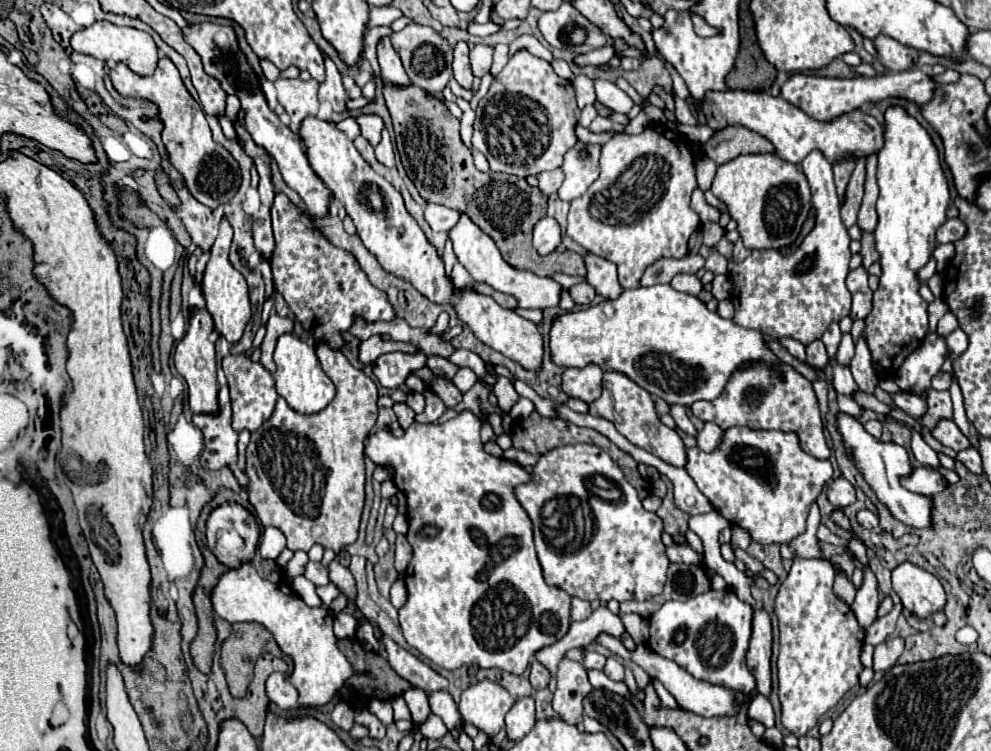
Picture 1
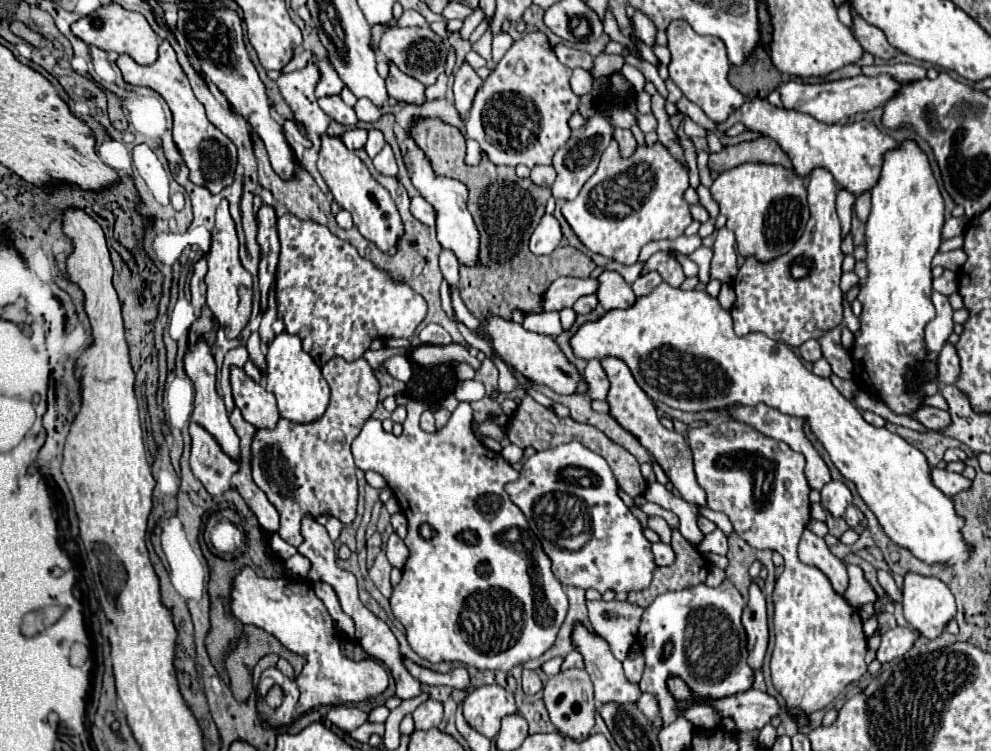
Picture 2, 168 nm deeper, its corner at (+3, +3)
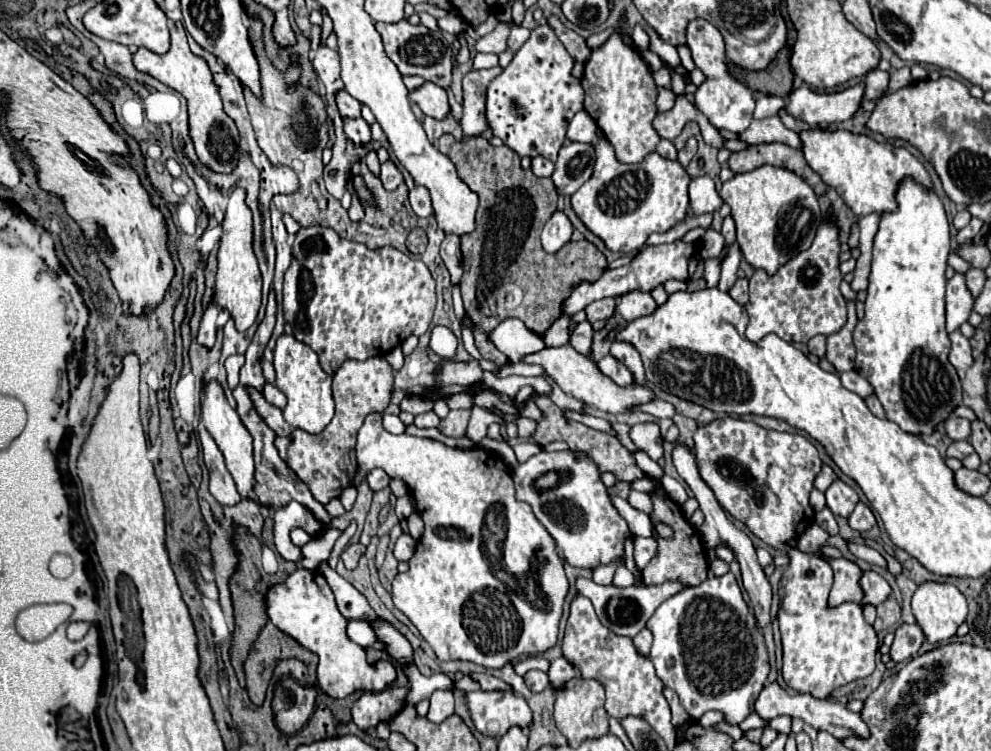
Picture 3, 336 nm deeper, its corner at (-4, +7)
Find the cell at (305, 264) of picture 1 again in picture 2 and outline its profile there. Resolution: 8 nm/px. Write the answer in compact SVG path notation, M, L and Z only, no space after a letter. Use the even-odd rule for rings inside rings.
M286 213L278 217L278 235L282 245L276 279L278 313L286 325L286 331L302 339L302 349L316 361L316 365L322 367L332 357L356 361L374 339L412 339L416 327L424 321L428 307L424 297L418 295L408 283L392 279L388 271L378 269L372 261L360 257L348 241L338 239L320 223L302 221Z

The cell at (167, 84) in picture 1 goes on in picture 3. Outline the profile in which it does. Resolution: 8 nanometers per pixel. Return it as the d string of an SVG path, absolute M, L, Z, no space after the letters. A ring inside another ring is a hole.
M181 23L171 25L171 49L165 55L155 55L149 49L139 47L133 53L133 65L135 69L155 77L157 81L175 89L187 99L189 137L193 139L199 161L215 173L231 173L239 161L239 133L231 117L227 117L223 111L221 97L217 93L207 63L189 51L183 25Z

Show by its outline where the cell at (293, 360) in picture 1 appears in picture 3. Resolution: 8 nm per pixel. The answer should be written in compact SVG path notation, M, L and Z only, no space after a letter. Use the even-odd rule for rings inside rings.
M283 335L277 339L277 347L273 351L273 365L277 371L275 385L287 397L287 407L283 409L285 421L291 427L299 427L307 433L321 433L333 419L335 399L331 391L331 375L321 369L317 353L309 345L297 341L293 335Z

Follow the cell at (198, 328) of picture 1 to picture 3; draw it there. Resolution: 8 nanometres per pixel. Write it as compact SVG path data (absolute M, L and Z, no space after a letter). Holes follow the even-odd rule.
M207 381L205 389L203 389L203 407L201 407L201 423L205 425L205 429L211 433L211 437L215 439L215 443L219 445L227 469L233 475L235 483L237 483L237 491L241 497L251 497L251 489L255 485L253 479L253 445L251 445L251 435L245 429L245 425L241 423L237 411L227 403L223 387L219 381Z

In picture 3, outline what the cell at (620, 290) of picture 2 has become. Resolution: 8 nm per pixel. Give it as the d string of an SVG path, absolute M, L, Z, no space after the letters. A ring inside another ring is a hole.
M643 291L625 293L623 297L617 299L615 317L617 319L623 319L623 321L633 321L637 317L643 317L643 315L653 313L655 307L657 307L657 303L653 301L651 293L643 293Z

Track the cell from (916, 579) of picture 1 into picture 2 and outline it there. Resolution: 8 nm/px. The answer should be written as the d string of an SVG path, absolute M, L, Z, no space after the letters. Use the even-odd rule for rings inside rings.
M908 573L904 577L904 591L902 591L902 605L904 617L912 629L916 629L926 639L936 639L942 635L950 619L956 615L956 601L950 589L936 577L922 577L918 573Z

